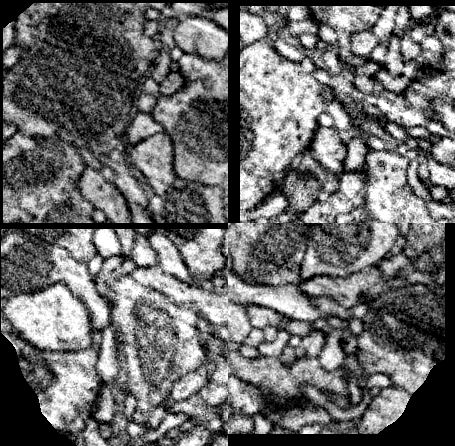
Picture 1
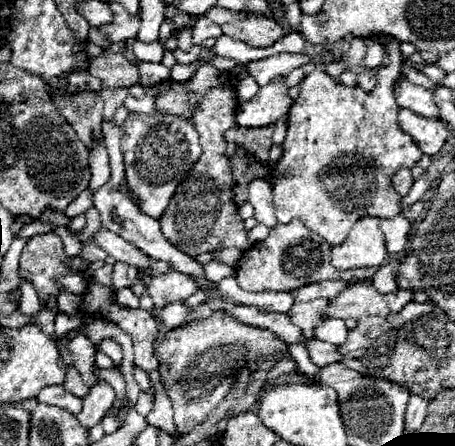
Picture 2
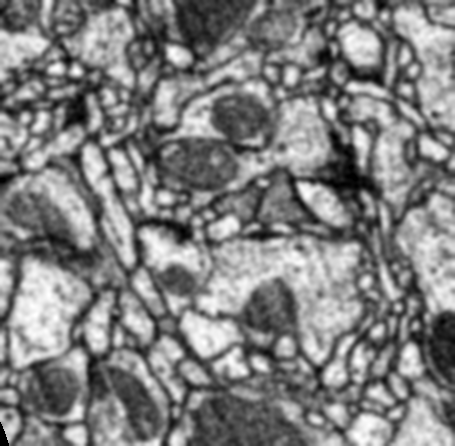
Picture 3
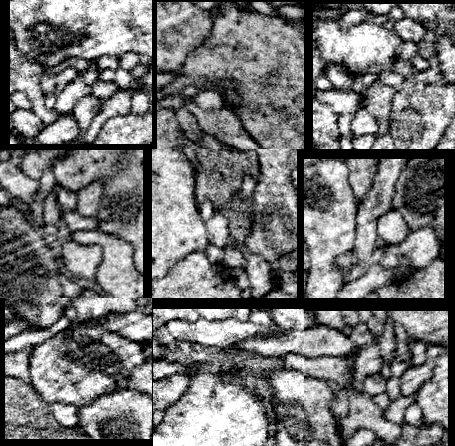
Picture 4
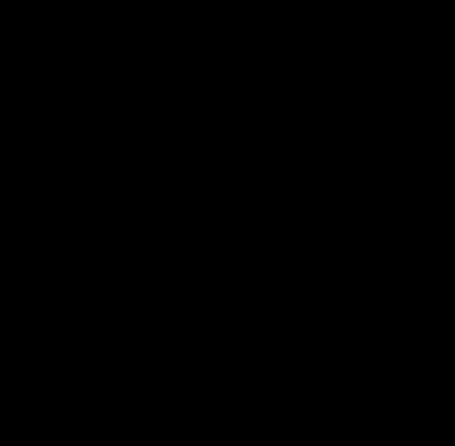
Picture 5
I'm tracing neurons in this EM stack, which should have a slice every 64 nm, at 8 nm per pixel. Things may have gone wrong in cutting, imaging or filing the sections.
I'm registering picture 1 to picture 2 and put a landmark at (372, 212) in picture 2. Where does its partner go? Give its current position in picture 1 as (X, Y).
(174, 129)

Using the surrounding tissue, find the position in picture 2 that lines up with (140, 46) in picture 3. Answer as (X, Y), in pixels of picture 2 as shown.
(64, 234)

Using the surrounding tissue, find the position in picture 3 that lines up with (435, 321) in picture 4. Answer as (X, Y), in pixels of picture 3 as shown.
(84, 41)

